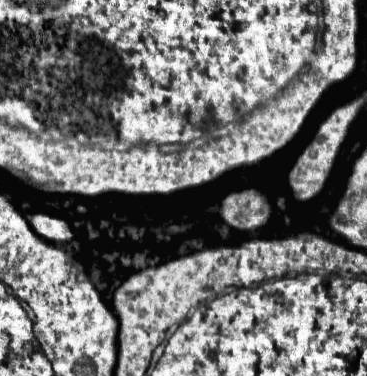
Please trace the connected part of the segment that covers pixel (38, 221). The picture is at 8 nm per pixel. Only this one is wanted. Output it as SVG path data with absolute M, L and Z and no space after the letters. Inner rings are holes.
M36 213L30 223L32 223L34 231L50 243L68 243L68 241L72 241L74 233L72 233L70 225L60 217L54 217L54 215L48 215L48 213Z

